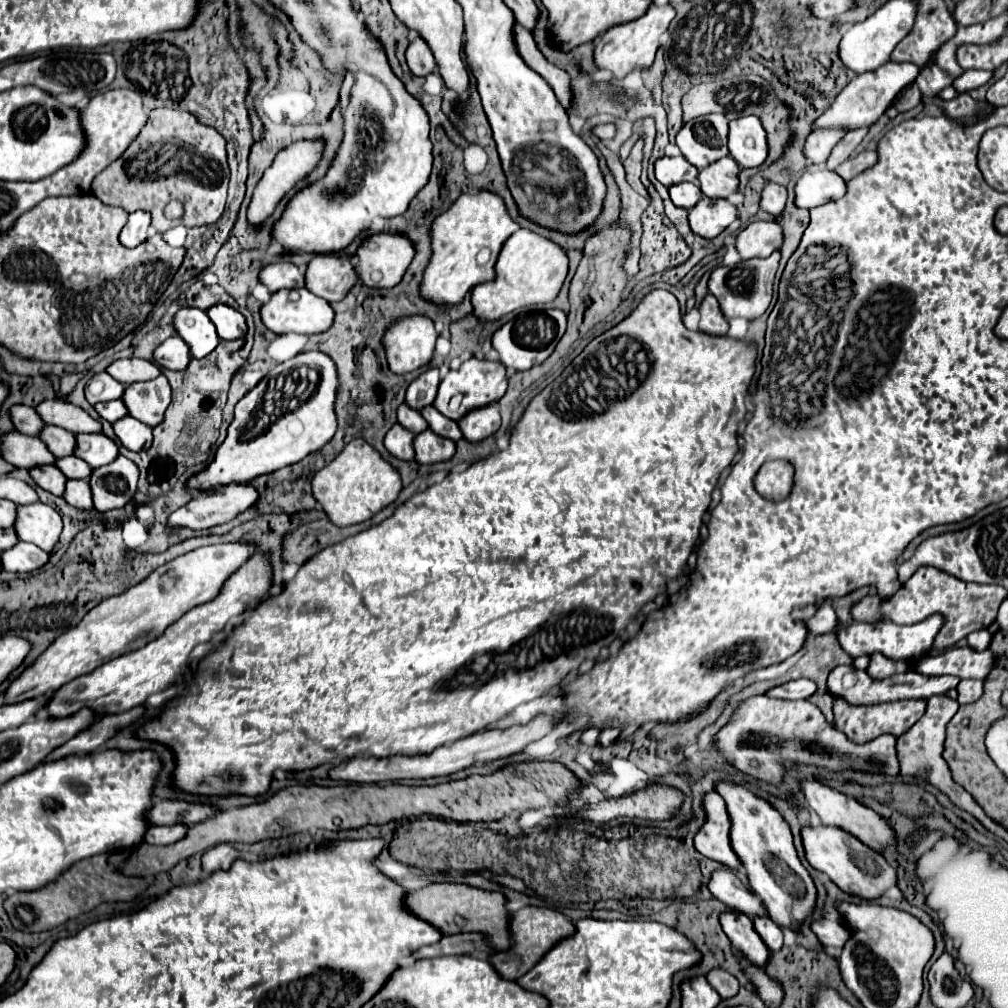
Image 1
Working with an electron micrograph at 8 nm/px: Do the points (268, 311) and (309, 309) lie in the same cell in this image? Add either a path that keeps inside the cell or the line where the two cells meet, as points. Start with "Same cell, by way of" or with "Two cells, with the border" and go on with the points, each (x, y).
Same cell, by way of (273, 308), (305, 313)

